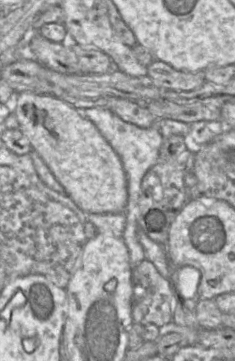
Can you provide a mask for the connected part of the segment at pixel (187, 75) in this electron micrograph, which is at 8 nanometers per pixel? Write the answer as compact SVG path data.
M154 60L147 66L147 76L158 87L175 91L196 90L206 82L205 71L178 71L169 64L159 60Z

